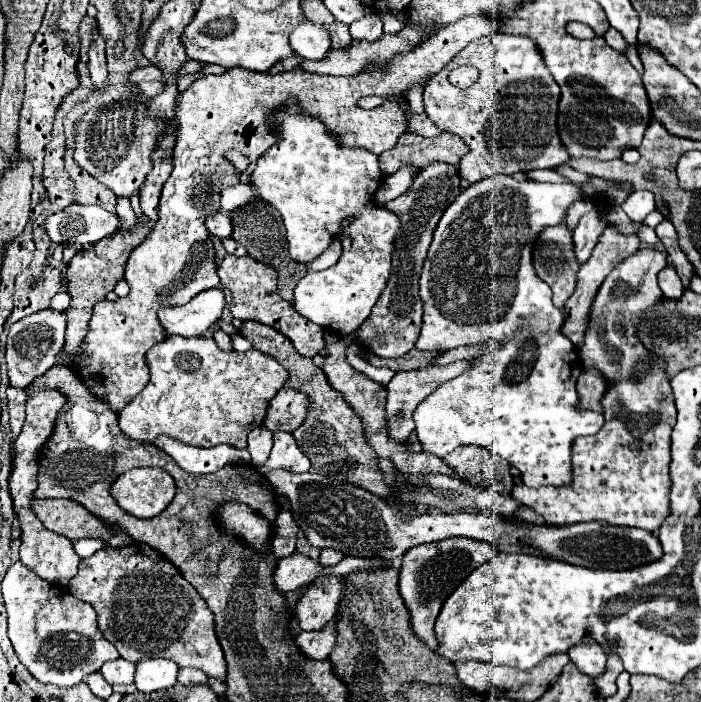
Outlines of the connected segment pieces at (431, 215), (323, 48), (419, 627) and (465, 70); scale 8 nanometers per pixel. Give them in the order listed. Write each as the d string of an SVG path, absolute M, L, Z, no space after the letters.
M437 162L429 164L427 168L421 168L411 188L405 194L385 204L391 212L397 212L401 218L401 230L395 238L393 272L385 292L373 306L369 320L365 320L365 324L357 330L357 342L381 358L399 358L407 354L417 342L417 332L421 328L421 316L423 316L423 302L417 294L419 292L417 280L423 268L427 248L431 244L433 228L437 226L441 212L459 196L459 192L461 192L461 176L457 164Z
M309 20L293 30L289 43L293 53L301 55L304 60L323 60L329 52L329 36Z
M445 538L437 544L419 544L411 548L403 556L401 566L401 596L413 616L413 630L421 634L421 640L427 642L431 650L435 650L433 624L441 604L477 566L489 562L495 556L495 548L489 542L473 540L473 538Z
M461 66L461 68L455 68L451 70L449 74L449 82L455 84L455 86L465 89L470 87L478 79L479 73L475 68L471 66Z

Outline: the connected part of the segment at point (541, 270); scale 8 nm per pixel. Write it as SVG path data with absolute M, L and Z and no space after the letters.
M565 224L557 228L545 228L537 238L533 250L535 270L553 290L553 304L565 304L575 288L575 274L579 264L573 256L571 232Z

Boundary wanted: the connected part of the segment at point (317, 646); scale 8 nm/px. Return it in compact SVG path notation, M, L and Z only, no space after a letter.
M341 612L335 614L327 624L325 628L321 630L311 630L311 632L299 632L297 634L297 644L301 644L301 650L307 654L307 656L313 656L317 660L321 658L327 658L329 652L333 650L335 642L337 642L337 620L341 618Z

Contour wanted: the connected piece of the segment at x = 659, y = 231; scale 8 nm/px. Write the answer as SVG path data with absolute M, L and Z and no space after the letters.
M666 218L655 228L655 232L659 238L670 237L675 240L678 239L675 227Z

